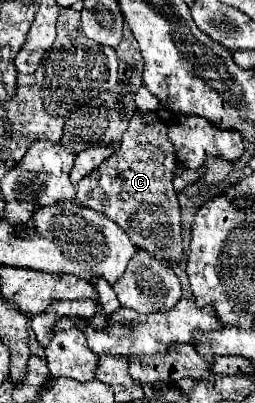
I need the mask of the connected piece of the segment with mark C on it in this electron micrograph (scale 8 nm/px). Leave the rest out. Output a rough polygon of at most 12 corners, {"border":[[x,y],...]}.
{"border":[[137,110],[119,150],[75,186],[135,246],[181,260],[177,154]]}

